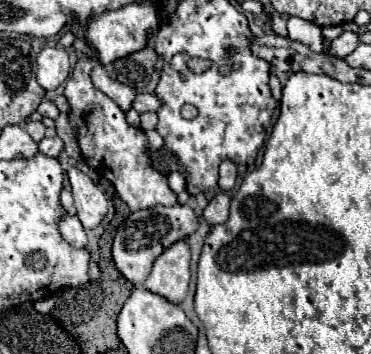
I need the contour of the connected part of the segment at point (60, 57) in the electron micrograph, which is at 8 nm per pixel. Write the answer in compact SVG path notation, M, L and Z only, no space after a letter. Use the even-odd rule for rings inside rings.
M45 46L37 56L37 82L45 90L61 86L71 72L69 54L63 46Z

